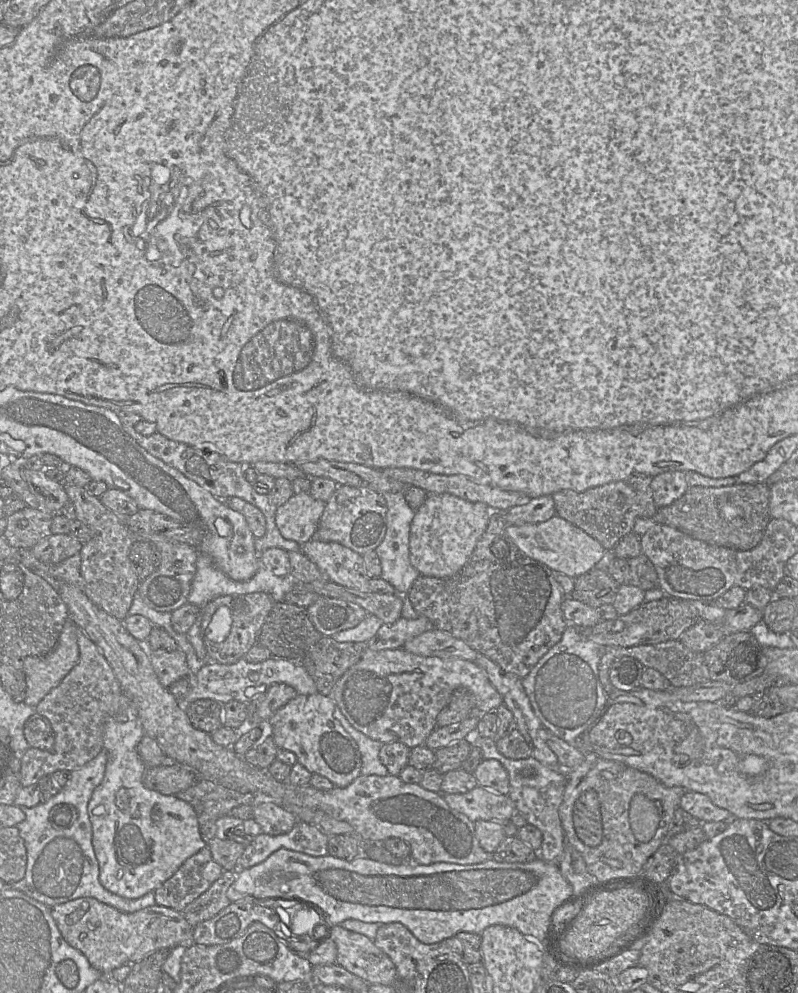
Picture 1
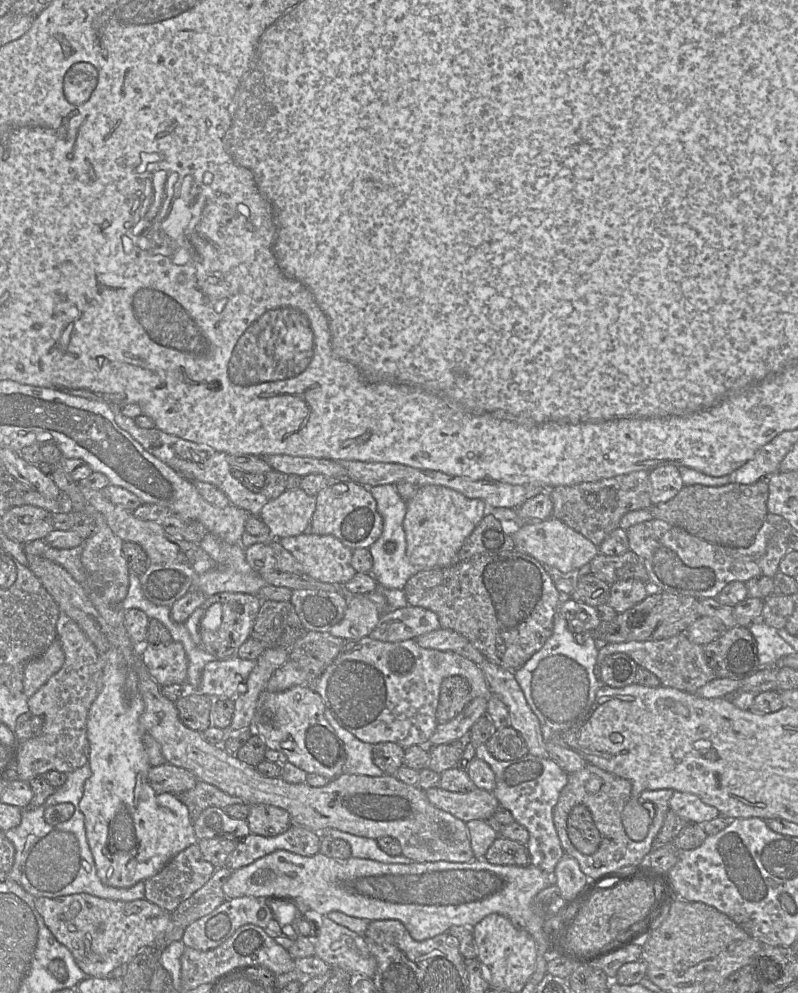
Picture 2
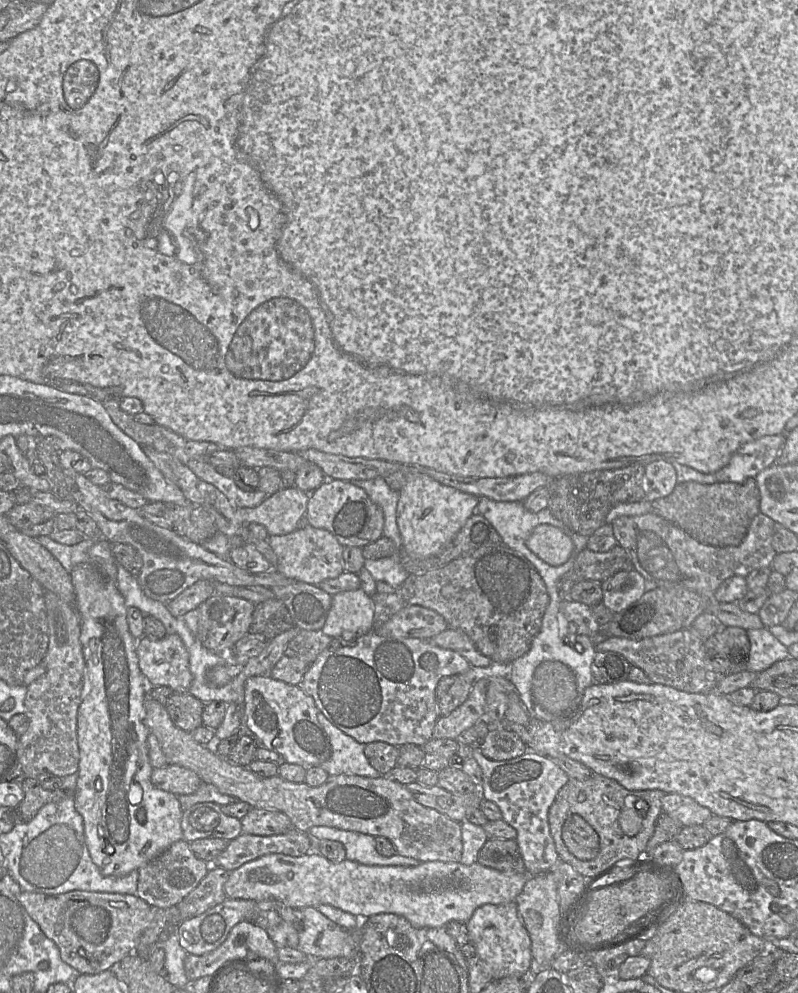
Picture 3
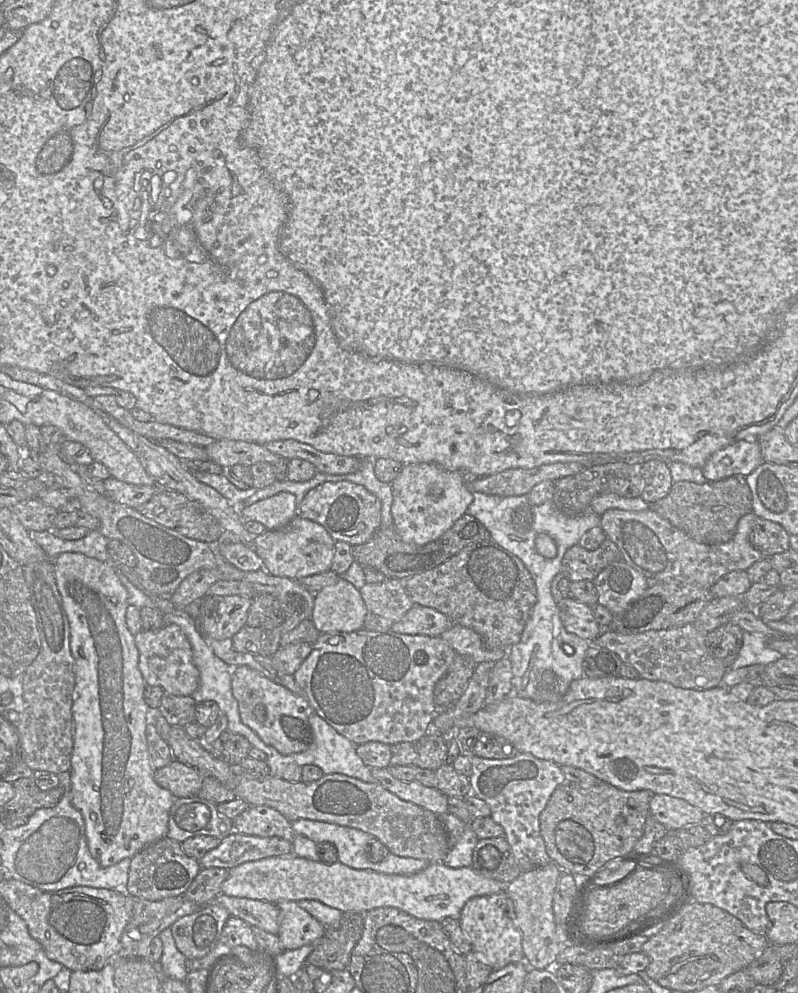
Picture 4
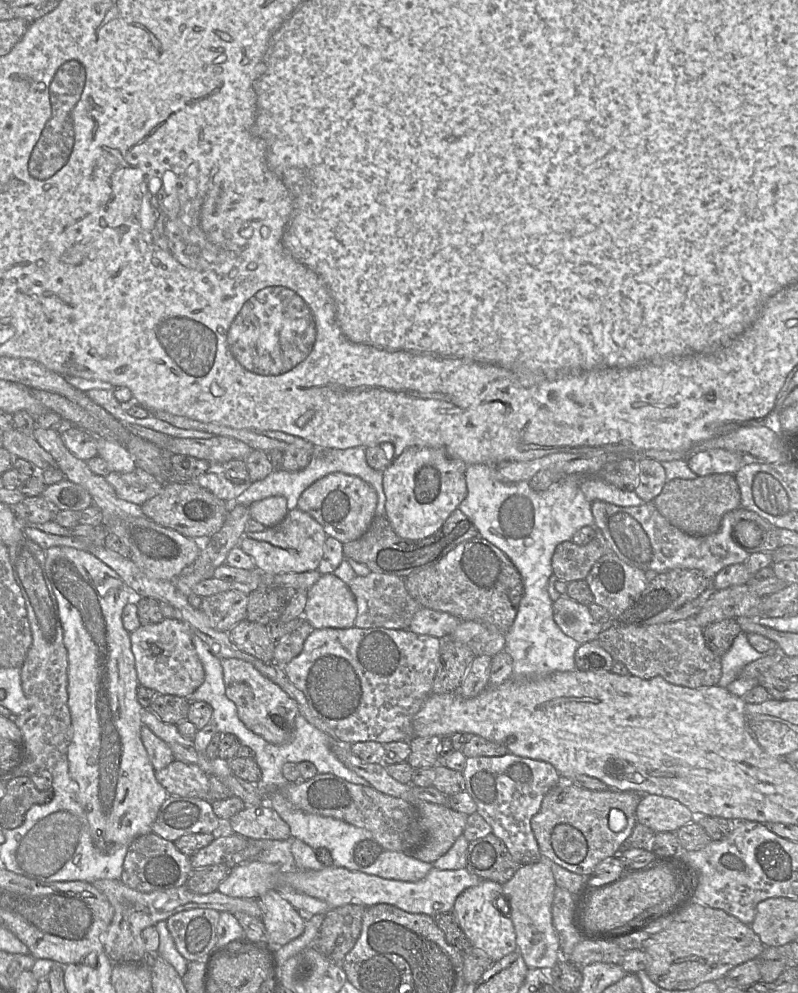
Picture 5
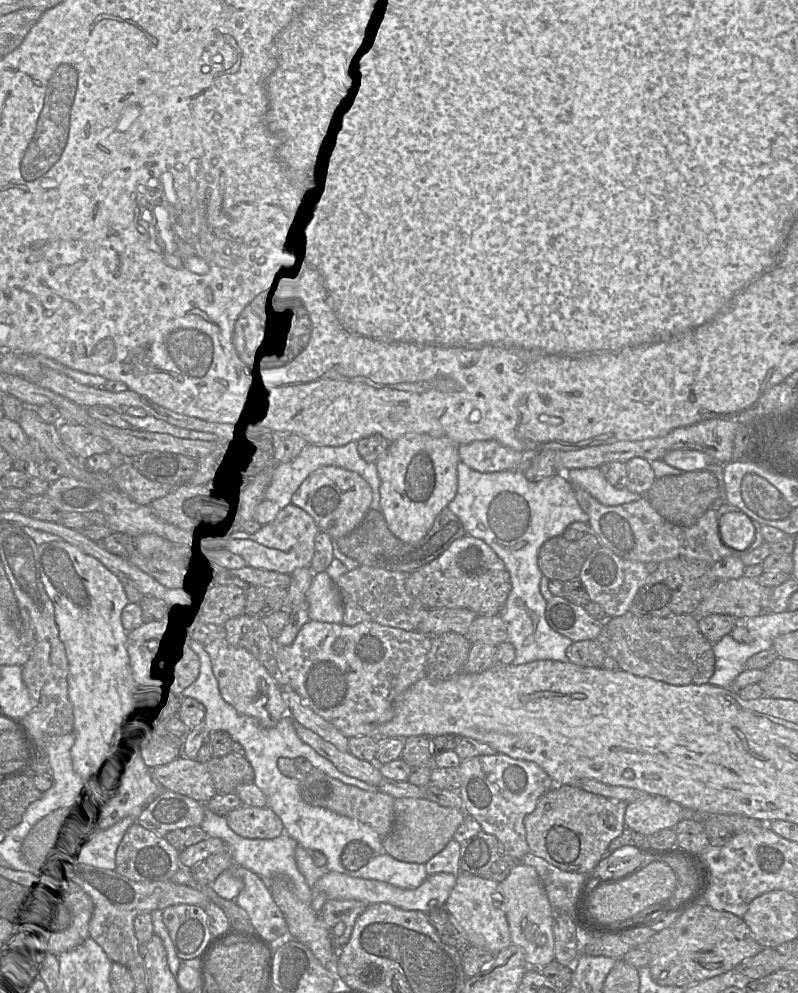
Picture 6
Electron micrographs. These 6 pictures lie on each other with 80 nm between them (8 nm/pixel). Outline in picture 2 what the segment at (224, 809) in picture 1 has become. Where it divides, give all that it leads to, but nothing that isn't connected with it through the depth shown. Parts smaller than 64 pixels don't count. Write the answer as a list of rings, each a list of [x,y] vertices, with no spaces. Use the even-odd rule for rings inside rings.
[[[198,781],[193,789],[175,794],[175,796],[187,806],[191,821],[197,819],[208,807],[225,809],[233,804],[245,803],[241,798],[231,796],[216,786],[203,781]]]

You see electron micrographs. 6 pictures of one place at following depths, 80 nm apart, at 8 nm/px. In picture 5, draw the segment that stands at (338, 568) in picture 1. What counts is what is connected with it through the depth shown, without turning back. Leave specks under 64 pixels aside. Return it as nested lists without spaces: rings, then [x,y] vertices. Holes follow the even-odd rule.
[[[295,508],[289,510],[285,519],[276,526],[261,532],[245,533],[238,546],[254,560],[255,569],[267,575],[303,573],[317,570],[327,537],[323,527],[312,516]]]

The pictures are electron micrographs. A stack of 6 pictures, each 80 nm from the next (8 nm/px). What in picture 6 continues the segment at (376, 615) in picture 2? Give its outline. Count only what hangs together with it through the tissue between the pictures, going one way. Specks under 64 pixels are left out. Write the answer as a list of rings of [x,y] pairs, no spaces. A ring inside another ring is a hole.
[[[325,571],[314,573],[306,594],[311,620],[327,623],[342,623],[344,607],[335,581]]]

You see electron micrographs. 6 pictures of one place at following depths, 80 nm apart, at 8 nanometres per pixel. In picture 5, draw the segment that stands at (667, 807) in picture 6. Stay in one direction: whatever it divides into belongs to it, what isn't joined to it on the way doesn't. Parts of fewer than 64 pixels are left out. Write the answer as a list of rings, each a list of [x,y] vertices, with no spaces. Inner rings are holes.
[[[644,795],[636,808],[637,822],[655,833],[676,832],[680,827],[696,820],[691,810],[673,798]]]

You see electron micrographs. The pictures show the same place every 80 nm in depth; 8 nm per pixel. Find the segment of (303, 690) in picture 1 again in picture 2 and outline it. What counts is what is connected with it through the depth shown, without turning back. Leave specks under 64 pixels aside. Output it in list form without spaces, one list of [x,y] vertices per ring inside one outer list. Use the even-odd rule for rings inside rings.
[[[237,656],[209,662],[203,668],[198,688],[190,692],[210,696],[215,701],[234,699],[246,691],[245,681],[255,664],[255,660]]]

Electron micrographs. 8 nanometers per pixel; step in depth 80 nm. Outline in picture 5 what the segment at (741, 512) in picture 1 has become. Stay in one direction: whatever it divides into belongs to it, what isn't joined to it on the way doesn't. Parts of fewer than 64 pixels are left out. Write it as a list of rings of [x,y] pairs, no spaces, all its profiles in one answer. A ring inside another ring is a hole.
[[[711,474],[695,479],[667,480],[652,503],[663,517],[683,532],[692,536],[707,536],[719,529],[728,512],[741,507],[741,495],[733,474]]]

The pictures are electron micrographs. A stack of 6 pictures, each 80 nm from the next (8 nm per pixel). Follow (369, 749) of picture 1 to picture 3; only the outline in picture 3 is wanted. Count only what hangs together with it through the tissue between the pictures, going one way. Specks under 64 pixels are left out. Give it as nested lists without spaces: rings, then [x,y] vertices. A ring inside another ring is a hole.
[[[318,713],[320,723],[328,732],[331,739],[331,757],[321,764],[321,768],[329,775],[357,775],[368,778],[378,778],[381,775],[374,769],[364,754],[365,744],[357,742],[336,728],[321,713]]]

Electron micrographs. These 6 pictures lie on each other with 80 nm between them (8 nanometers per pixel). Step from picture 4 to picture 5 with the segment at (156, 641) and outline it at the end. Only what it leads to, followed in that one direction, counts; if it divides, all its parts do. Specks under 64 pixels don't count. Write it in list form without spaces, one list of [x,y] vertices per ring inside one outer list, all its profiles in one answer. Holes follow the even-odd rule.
[[[166,619],[150,625],[140,625],[130,633],[131,649],[139,684],[159,694],[188,697],[204,681],[203,666],[193,647],[191,631],[179,619]]]

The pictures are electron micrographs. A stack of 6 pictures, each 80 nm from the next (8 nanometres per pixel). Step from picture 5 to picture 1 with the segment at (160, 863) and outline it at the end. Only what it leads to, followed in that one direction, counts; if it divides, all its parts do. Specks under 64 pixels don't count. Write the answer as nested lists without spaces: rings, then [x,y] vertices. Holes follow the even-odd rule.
[[[206,846],[189,857],[161,886],[154,890],[157,905],[182,911],[204,893],[224,869],[216,863]]]

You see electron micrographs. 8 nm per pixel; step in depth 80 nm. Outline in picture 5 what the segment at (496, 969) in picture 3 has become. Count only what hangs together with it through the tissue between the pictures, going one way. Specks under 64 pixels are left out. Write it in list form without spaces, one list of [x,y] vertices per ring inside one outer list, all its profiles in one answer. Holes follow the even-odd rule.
[[[482,880],[478,885],[467,888],[456,898],[452,913],[472,947],[483,950],[494,962],[517,951],[516,933],[509,916],[507,900],[503,899],[501,884],[490,880]]]

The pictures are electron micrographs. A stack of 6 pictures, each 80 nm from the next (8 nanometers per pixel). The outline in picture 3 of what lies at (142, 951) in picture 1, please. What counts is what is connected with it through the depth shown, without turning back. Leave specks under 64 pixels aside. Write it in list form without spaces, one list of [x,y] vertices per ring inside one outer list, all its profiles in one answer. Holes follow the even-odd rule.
[[[73,890],[46,895],[22,891],[19,901],[42,932],[59,949],[63,962],[80,974],[97,974],[133,953],[142,932],[154,918],[154,909],[135,895]]]

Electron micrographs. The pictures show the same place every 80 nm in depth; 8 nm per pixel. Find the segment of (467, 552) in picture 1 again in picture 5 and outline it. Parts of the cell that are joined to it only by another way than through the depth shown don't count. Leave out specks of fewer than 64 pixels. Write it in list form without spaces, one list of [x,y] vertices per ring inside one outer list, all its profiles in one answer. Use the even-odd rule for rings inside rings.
[[[410,447],[383,474],[386,517],[398,536],[422,540],[437,532],[467,496],[467,465],[442,448]]]

